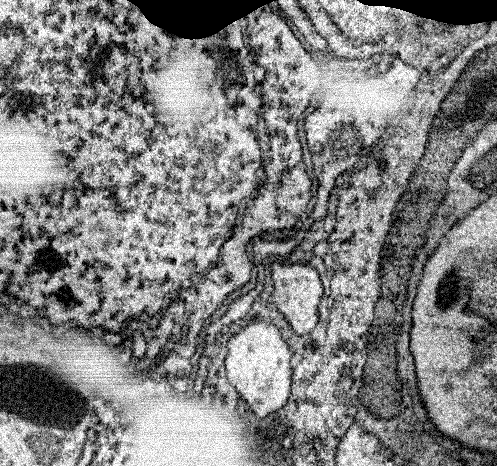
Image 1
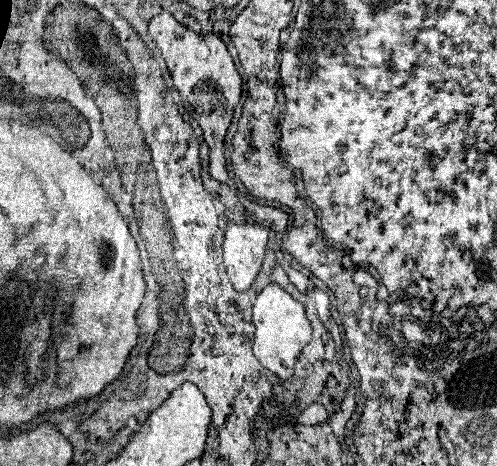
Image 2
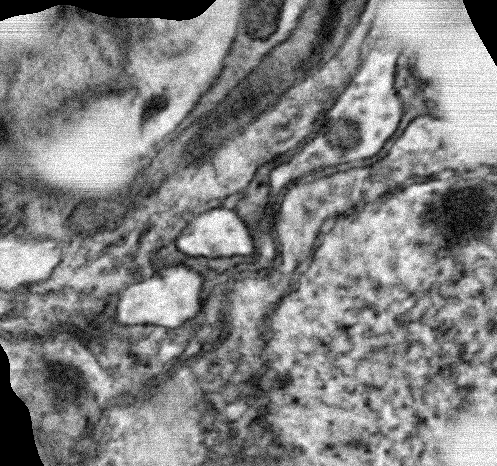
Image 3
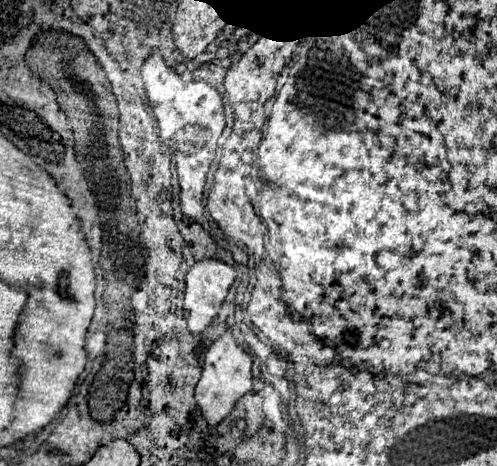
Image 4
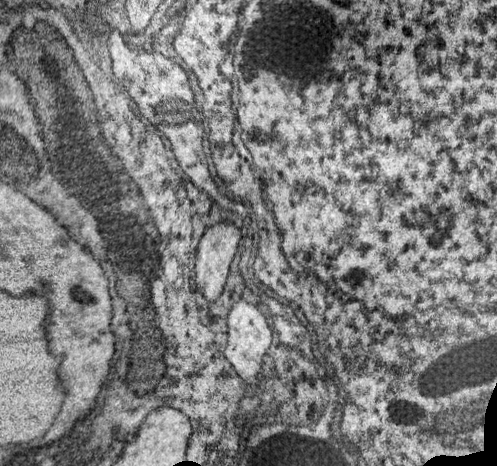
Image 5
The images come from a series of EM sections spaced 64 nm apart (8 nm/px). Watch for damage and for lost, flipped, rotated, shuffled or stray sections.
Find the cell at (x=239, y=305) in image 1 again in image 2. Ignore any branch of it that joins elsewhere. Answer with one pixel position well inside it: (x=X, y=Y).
(x=300, y=281)

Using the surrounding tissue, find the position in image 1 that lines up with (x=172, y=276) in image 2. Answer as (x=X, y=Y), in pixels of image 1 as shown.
(x=379, y=322)

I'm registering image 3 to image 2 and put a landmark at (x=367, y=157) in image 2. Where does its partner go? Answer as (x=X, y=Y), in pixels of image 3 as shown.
(x=363, y=308)

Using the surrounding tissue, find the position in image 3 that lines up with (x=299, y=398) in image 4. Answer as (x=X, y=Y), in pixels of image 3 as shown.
(x=192, y=369)

